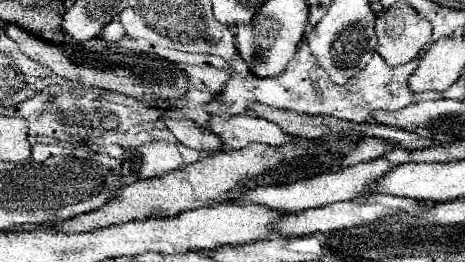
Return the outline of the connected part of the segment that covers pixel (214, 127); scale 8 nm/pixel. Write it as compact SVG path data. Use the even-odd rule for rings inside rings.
M233 115L229 119L211 117L209 131L213 131L223 143L233 149L243 149L249 143L267 143L267 145L283 145L293 141L295 137L283 133L271 121L253 117L253 115Z

